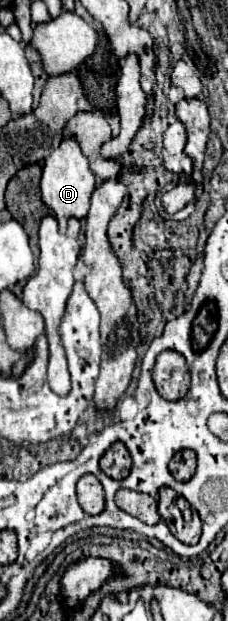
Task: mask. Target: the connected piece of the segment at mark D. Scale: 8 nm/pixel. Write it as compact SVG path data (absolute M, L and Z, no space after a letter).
M64 139L58 149L54 149L46 159L42 167L42 179L40 179L40 195L50 213L58 219L62 231L66 231L68 217L84 219L90 207L92 191L96 189L96 177L88 167L88 159L82 155L76 139Z

